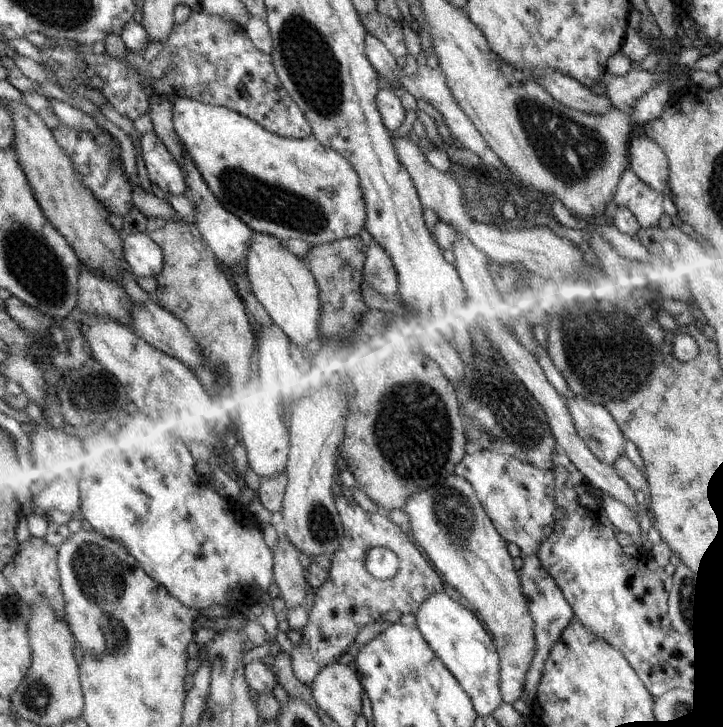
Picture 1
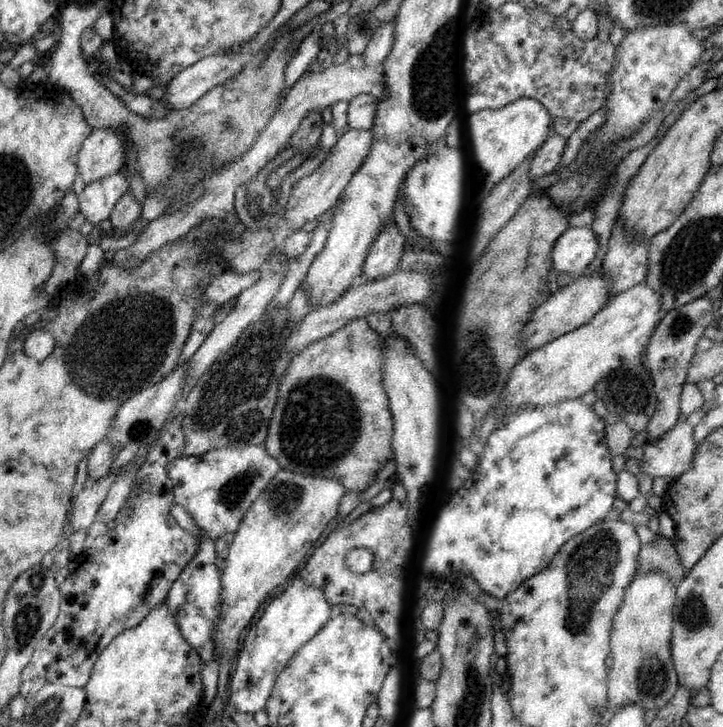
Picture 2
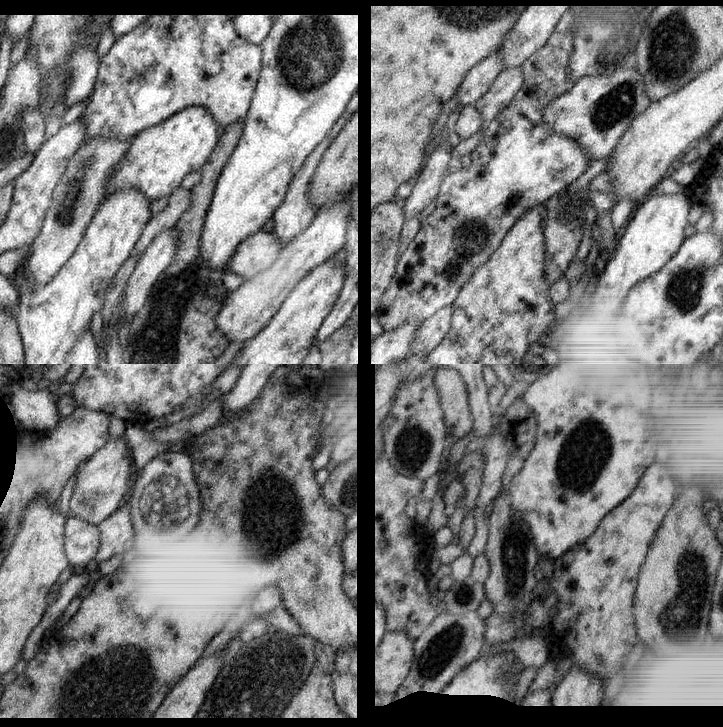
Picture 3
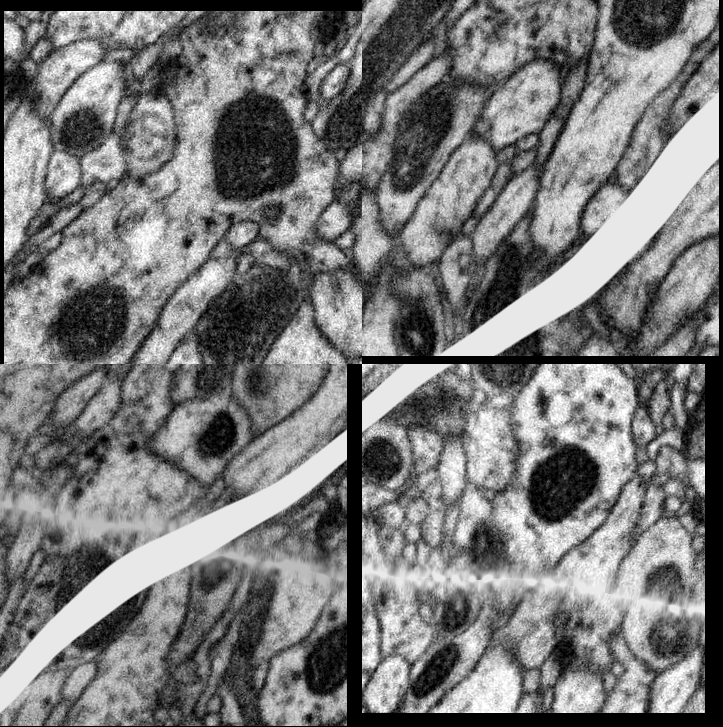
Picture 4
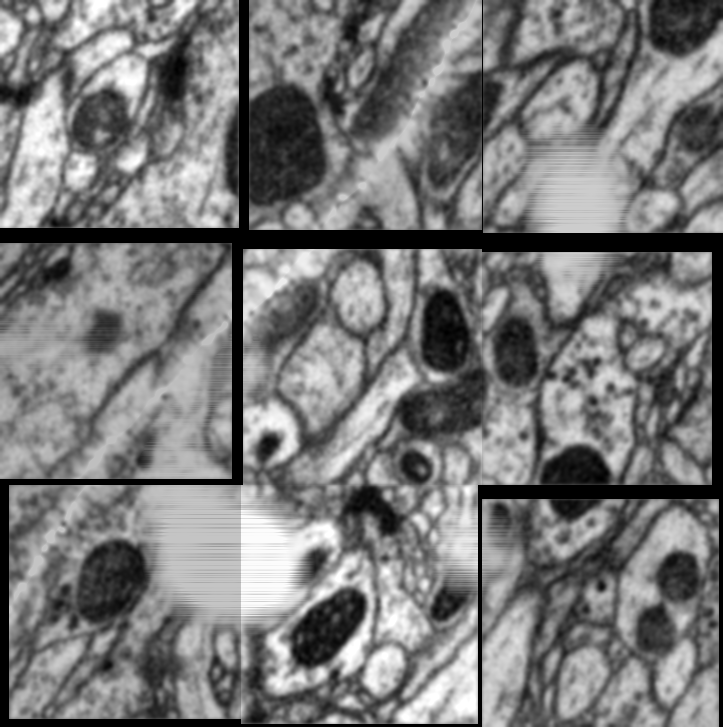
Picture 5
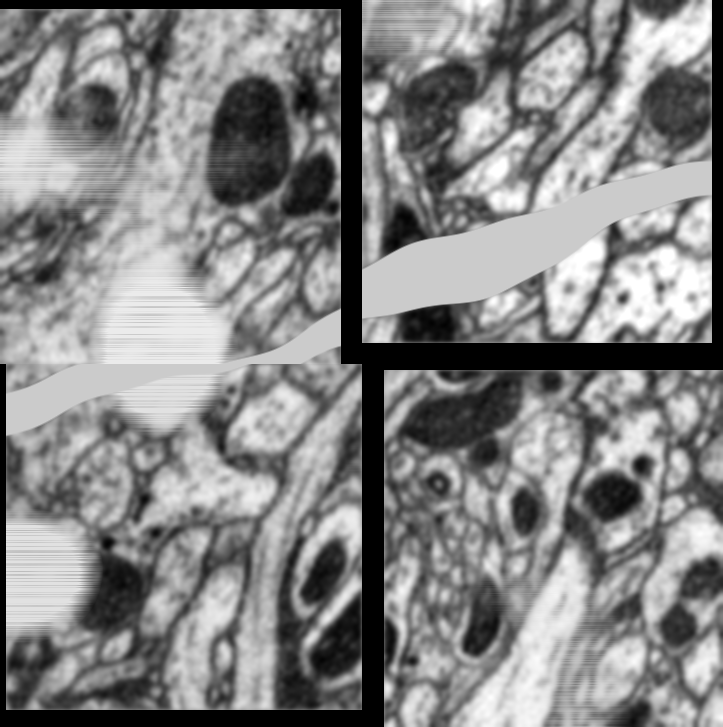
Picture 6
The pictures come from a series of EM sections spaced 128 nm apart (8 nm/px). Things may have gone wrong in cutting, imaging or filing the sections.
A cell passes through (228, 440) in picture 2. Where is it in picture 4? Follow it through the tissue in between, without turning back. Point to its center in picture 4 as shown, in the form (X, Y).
(236, 332)

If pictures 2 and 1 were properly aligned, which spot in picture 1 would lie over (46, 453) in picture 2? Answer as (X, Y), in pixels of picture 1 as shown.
(675, 455)

